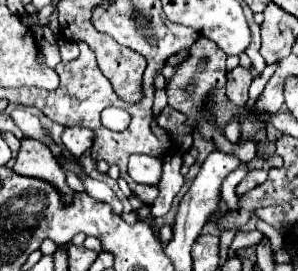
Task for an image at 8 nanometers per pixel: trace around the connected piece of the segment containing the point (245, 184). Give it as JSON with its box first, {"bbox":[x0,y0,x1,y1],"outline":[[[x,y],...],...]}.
{"bbox":[235,169,268,196],"outline":[[[264,169],[250,170],[246,177],[237,185],[235,192],[238,196],[245,194],[247,191],[261,185],[266,181],[268,171]]]}

